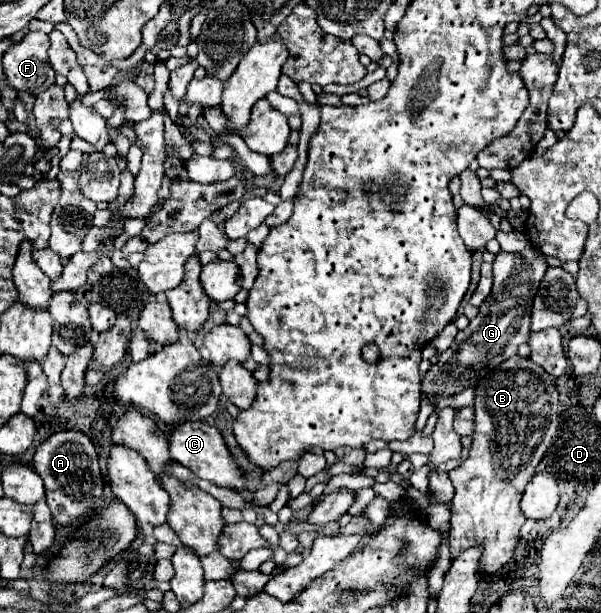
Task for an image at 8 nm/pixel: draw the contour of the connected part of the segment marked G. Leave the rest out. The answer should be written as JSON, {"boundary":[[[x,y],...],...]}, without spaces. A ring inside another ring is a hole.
{"boundary":[[[499,252],[493,262],[493,290],[491,296],[481,304],[479,316],[469,322],[469,326],[457,334],[453,346],[439,356],[439,362],[421,380],[421,392],[425,398],[433,400],[435,414],[439,408],[461,410],[471,406],[475,400],[475,388],[479,378],[489,370],[517,354],[517,346],[527,342],[531,326],[531,300],[539,288],[539,282],[547,270],[543,256],[525,260],[519,254]]]}

